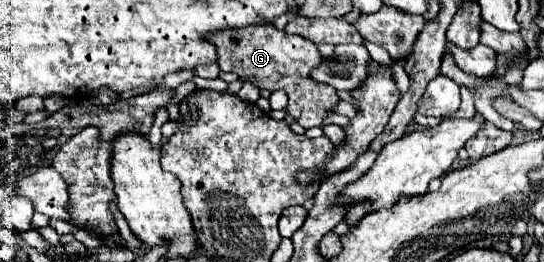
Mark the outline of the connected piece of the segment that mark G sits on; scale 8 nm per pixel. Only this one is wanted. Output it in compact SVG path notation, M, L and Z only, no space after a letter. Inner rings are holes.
M271 25L245 27L237 31L217 31L211 33L207 39L219 51L217 63L221 71L233 71L243 81L255 83L257 87L265 87L269 91L283 89L289 95L287 113L293 115L301 127L305 129L321 127L323 119L335 113L333 109L341 101L337 91L331 89L329 85L319 85L317 81L311 81L311 69L323 63L323 55L319 53L315 43L299 35L289 35L285 31L279 31Z

